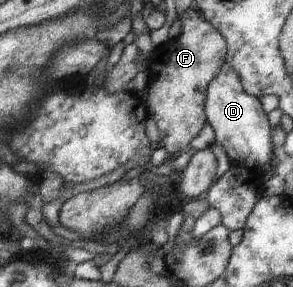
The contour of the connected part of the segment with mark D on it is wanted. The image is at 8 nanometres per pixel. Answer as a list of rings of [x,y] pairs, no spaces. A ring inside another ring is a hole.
[[[224,62],[207,84],[203,102],[205,122],[215,134],[215,143],[224,149],[232,163],[252,169],[256,176],[270,160],[274,147],[270,142],[270,125],[256,97],[242,90],[237,74]]]

